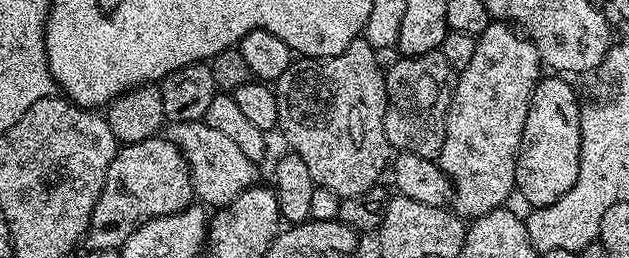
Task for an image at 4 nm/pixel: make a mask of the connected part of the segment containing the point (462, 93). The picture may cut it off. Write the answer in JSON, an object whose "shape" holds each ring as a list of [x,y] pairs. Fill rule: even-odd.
{"shape":[[[492,21],[484,33],[477,36],[476,53],[472,65],[457,76],[454,96],[446,118],[446,136],[437,164],[454,188],[452,207],[463,220],[473,221],[492,213],[507,202],[506,198],[515,194],[514,170],[518,160],[520,137],[524,133],[524,121],[528,117],[528,105],[540,78],[538,49],[523,37],[513,26],[502,21]]]}

